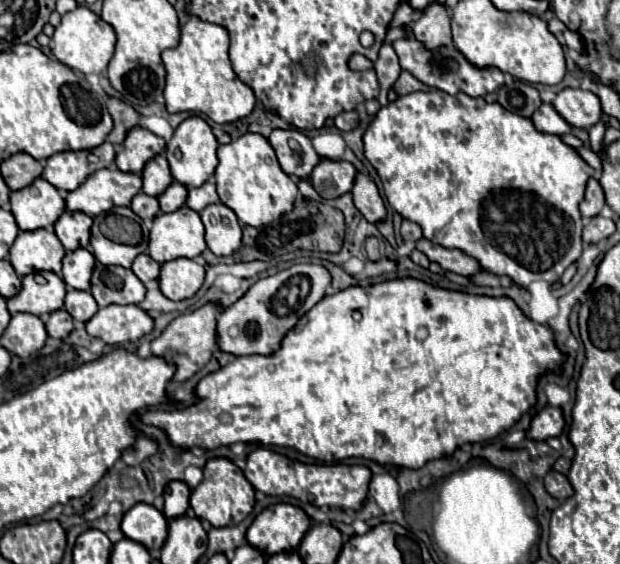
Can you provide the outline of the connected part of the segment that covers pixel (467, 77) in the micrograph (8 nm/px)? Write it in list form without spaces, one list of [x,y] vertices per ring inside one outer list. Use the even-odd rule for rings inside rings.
[[[401,38],[401,40],[395,40],[393,42],[393,48],[399,56],[399,64],[403,70],[409,70],[417,80],[421,80],[423,84],[431,86],[431,88],[439,88],[447,94],[457,94],[457,92],[465,92],[473,98],[479,98],[479,96],[487,96],[489,92],[495,92],[499,86],[503,86],[503,72],[499,70],[493,70],[493,68],[475,68],[471,66],[465,56],[453,46],[441,46],[433,52],[425,50],[415,38]]]

